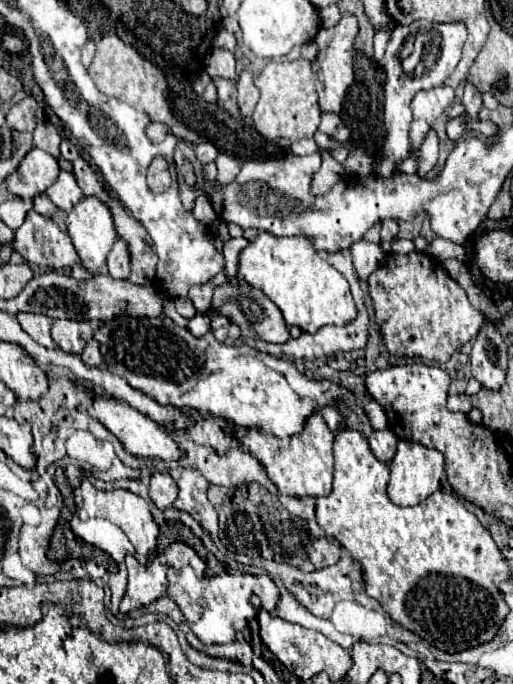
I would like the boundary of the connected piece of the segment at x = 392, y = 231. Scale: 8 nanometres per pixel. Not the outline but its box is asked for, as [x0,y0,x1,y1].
[382,219,398,243]

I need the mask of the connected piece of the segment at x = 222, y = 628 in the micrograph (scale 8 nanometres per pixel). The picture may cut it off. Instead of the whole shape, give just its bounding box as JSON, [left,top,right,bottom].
[168,565,256,643]

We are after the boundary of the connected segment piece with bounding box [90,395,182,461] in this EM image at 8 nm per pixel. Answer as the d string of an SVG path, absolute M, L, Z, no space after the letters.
M96 395L94 405L90 409L90 415L96 417L110 433L114 433L120 439L120 443L132 455L142 455L142 457L150 457L150 459L164 459L164 461L182 457L180 449L176 449L176 443L168 437L168 433L166 433L166 429L162 425L158 425L154 419L150 419L148 415L136 411L134 407L130 407L128 403L124 403L120 399Z

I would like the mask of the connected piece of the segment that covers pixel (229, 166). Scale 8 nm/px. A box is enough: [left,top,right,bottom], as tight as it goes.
[216,155,240,185]

